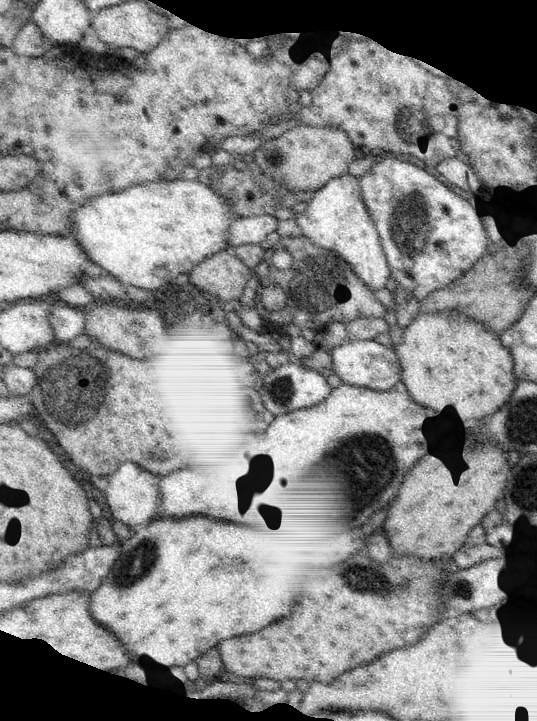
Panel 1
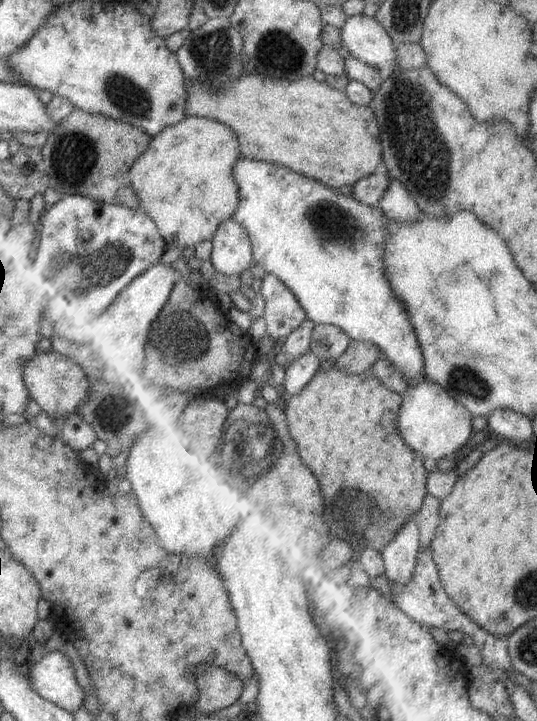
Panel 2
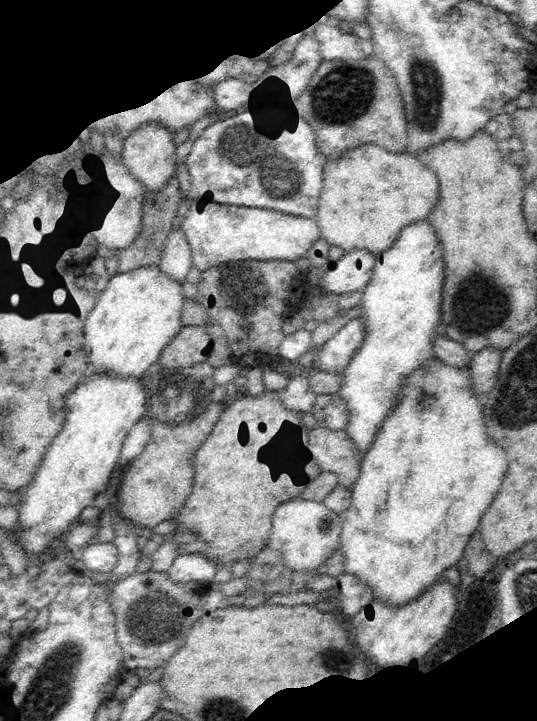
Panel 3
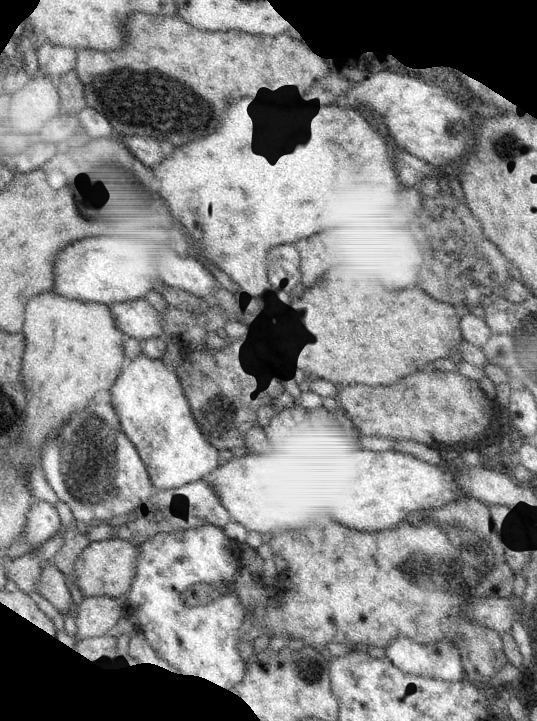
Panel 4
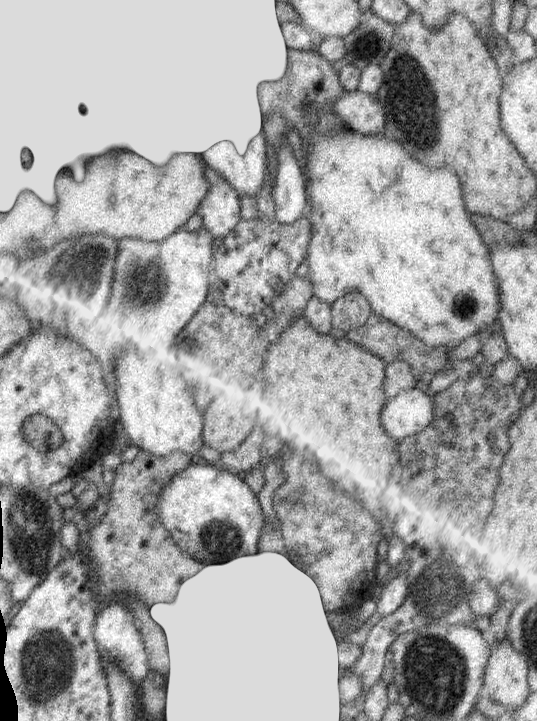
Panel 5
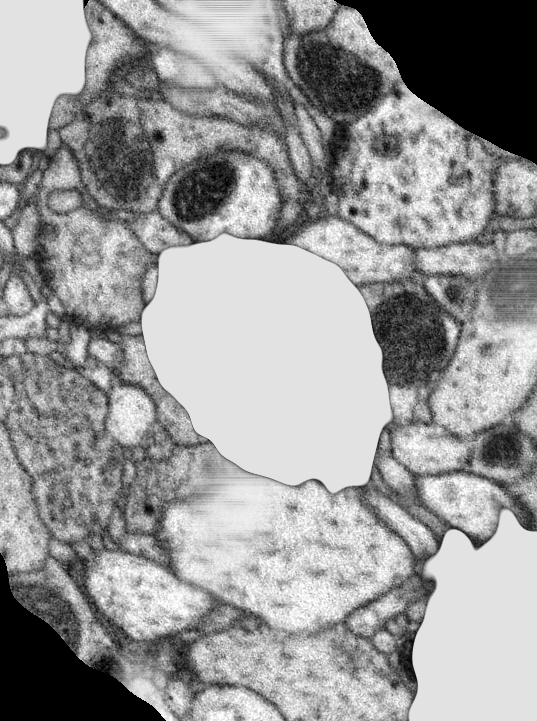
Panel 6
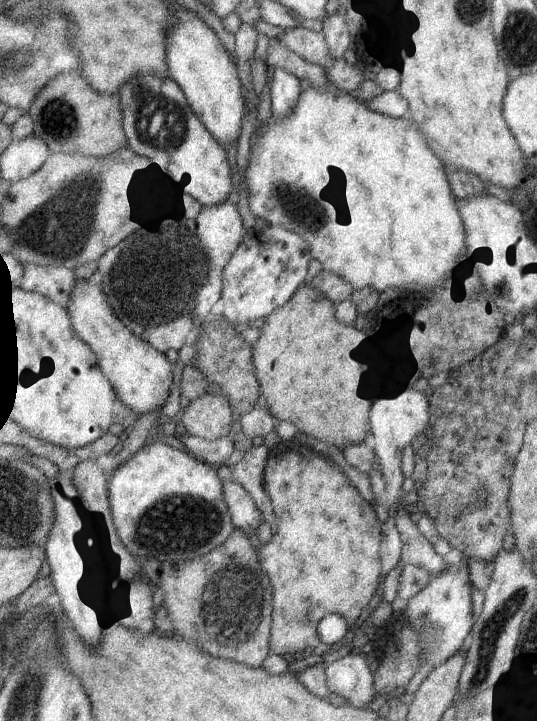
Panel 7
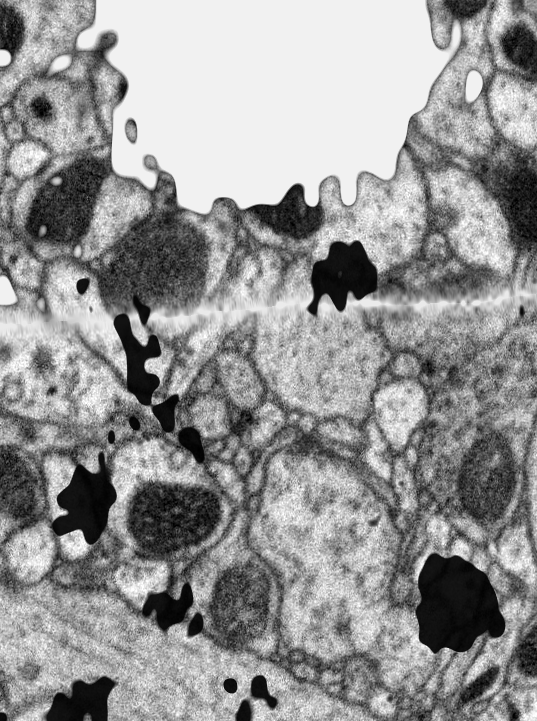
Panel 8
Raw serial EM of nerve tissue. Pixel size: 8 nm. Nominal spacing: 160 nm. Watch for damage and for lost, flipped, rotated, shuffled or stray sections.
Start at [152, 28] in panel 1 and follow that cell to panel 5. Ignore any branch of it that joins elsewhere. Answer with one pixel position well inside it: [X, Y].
[14, 533]

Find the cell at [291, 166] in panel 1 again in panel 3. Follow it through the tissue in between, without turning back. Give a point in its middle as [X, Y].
[148, 151]

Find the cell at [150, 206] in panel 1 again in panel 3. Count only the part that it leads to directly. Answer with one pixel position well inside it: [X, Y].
[137, 314]

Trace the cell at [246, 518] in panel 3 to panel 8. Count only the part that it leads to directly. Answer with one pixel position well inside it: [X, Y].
[318, 358]

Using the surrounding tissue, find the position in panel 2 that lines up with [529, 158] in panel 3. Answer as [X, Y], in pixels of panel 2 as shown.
[224, 26]

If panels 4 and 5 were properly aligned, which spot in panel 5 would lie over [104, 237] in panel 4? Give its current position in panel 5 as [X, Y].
[276, 151]

